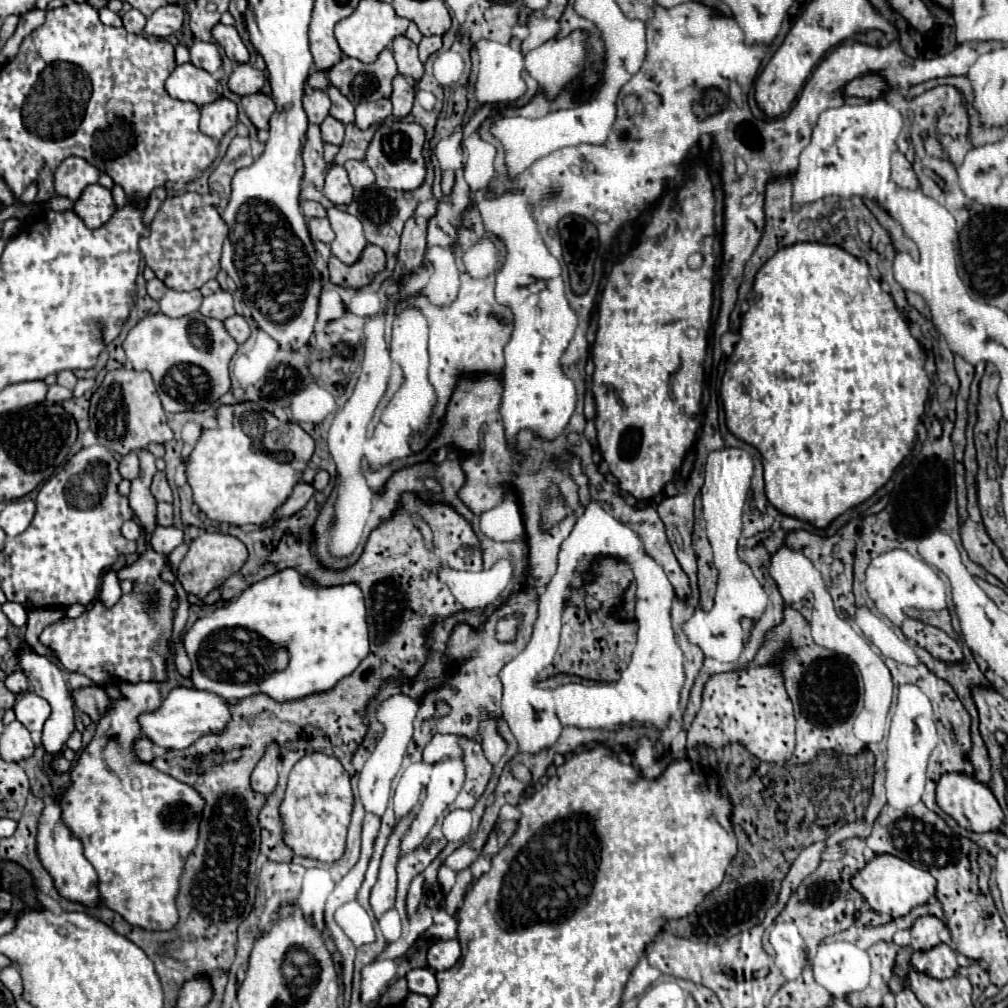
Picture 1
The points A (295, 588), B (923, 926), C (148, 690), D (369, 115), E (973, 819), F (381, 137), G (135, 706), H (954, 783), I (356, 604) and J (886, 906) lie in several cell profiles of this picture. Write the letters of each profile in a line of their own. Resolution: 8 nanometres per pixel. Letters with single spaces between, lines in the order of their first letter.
A I
B
C G
D
E H
F
J

